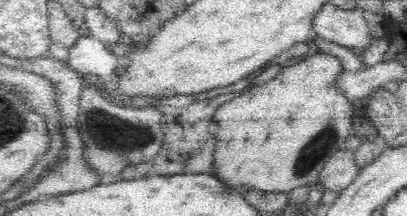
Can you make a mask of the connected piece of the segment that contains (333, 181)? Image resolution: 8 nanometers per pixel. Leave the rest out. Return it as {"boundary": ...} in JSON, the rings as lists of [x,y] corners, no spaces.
{"boundary":[[[339,149],[325,164],[317,182],[325,186],[326,190],[340,193],[357,178],[359,172],[354,151]]]}

